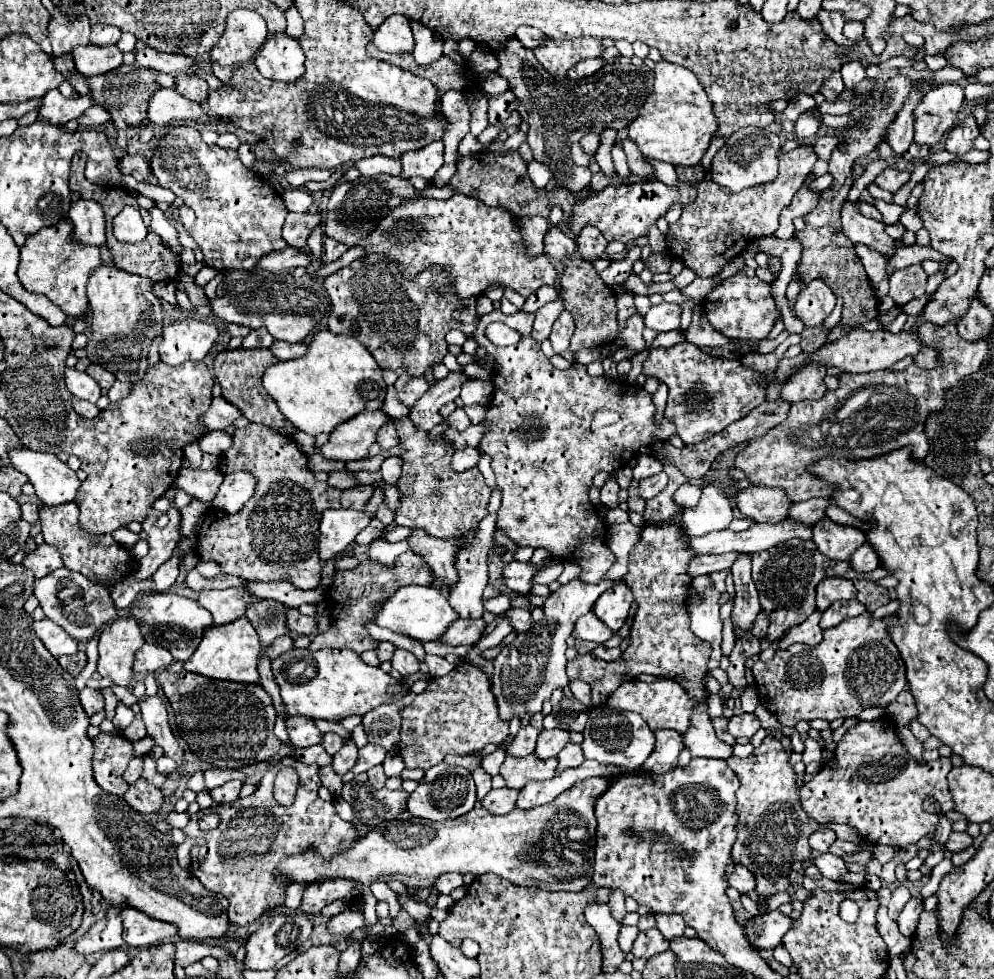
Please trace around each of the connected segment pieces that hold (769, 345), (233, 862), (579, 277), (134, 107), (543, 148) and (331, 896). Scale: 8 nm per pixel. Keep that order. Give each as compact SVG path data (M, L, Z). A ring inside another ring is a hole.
M782 331L776 339L762 339L762 341L760 341L760 345L758 345L758 351L760 351L760 353L770 353L770 351L772 351L774 347L778 347L786 337L788 337L788 333L786 333L786 331Z
M284 757L284 761L276 763L264 773L258 789L250 797L238 799L230 805L222 803L206 811L198 811L184 827L184 833L194 839L192 853L198 861L198 869L192 869L192 873L206 889L228 899L228 917L232 923L248 925L266 909L282 905L284 889L290 883L284 881L284 877L274 877L274 873L284 855L302 853L306 847L314 847L322 857L330 859L334 853L346 849L358 839L356 827L348 821L342 821L332 803L326 803L318 797L318 789L322 787L318 771L318 765L304 765L296 757ZM282 765L294 767L300 775L296 801L290 807L280 805L272 795L274 777ZM202 813L220 815L220 825L212 831L202 831L198 827Z
M566 259L564 261L564 273L560 275L560 285L558 293L562 297L564 309L568 309L574 317L576 331L570 341L570 351L576 353L580 349L594 349L594 347L604 347L612 345L618 337L618 309L616 309L616 295L612 289L608 289L598 273L594 271L592 263L586 259Z
M120 65L110 73L102 73L98 77L84 77L84 79L90 85L92 101L110 113L112 123L118 127L118 131L124 131L130 123L140 123L142 119L146 119L146 101L158 89L158 83L154 81L152 73L138 65Z
M510 37L510 41L506 41L506 45L502 45L502 49L498 49L496 53L498 59L498 75L502 75L508 83L512 93L524 103L524 107L528 109L528 145L534 151L534 159L546 163L554 177L556 177L556 185L558 187L568 187L572 193L584 189L590 183L592 171L588 167L576 167L570 159L570 145L580 141L586 133L602 133L606 127L612 127L616 131L624 129L630 121L634 121L634 117L638 115L638 111L642 109L642 105L646 103L646 97L652 93L652 81L654 81L654 71L650 65L632 65L632 63L606 63L596 75L578 79L578 81L558 81L556 77L550 77L550 73L546 73L546 69L540 67L540 63L536 61L532 49L526 49L522 43L518 43L516 37Z
M336 879L336 881L318 881L310 883L304 889L300 911L306 915L318 915L322 907L346 899L352 905L358 905L358 893L354 893L354 881L348 879Z

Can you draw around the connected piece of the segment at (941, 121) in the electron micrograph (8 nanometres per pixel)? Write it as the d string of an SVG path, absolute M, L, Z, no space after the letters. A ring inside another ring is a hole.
M956 83L930 89L914 109L914 141L934 145L954 125L962 101L964 89Z

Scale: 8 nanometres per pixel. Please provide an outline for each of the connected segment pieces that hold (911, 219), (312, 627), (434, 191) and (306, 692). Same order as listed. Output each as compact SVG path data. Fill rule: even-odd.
M904 211L904 213L900 215L900 223L902 223L906 229L910 229L910 231L922 229L922 221L920 221L920 217L916 215L916 211Z
M290 609L288 611L288 627L290 627L290 631L300 633L300 635L318 635L318 621L316 621L316 617L300 615L298 609Z
M431 186L427 189L421 190L421 193L425 198L434 198L438 200L445 200L454 193L454 191L450 191L450 189L446 189L446 187L443 188L437 188L435 186Z
M290 649L280 653L272 661L272 673L280 687L284 711L278 713L273 732L282 743L290 745L286 730L286 717L304 715L308 719L328 719L342 721L354 713L366 713L392 697L406 695L406 687L396 683L380 667L366 665L360 655L350 649L320 649L312 653L310 649Z

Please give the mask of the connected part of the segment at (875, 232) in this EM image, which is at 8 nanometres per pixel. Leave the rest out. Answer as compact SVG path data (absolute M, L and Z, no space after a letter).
M854 203L842 205L842 231L852 243L864 243L868 249L886 255L888 259L894 255L894 239L884 233L884 223L874 221L858 213Z

